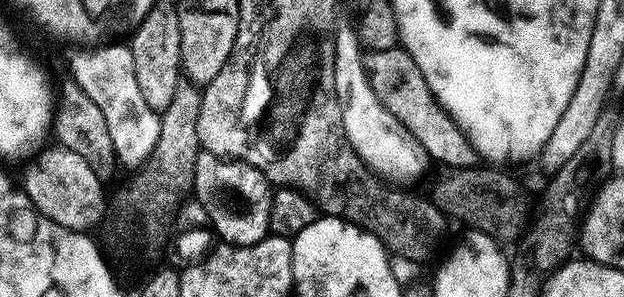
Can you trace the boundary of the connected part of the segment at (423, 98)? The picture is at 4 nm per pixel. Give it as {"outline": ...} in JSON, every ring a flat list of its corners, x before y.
{"outline":[[404,48,365,52,364,70,378,103,382,103,389,118,401,130,404,128,434,160,441,161,445,167,453,170,470,169,477,164,476,148,458,128,456,120,436,102,432,88,426,83,422,71,418,71,418,63,414,63,414,59]]}

